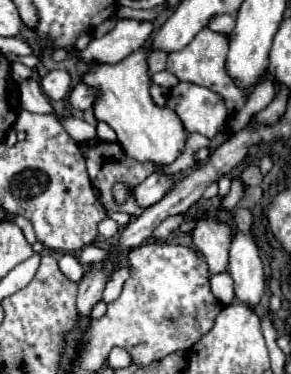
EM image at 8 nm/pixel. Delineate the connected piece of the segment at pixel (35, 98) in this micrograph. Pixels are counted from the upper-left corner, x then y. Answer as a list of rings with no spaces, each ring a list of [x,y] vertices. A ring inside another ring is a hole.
[[[29,77],[19,85],[19,103],[21,109],[31,113],[53,113],[53,107],[41,93],[41,87],[37,87],[35,77]]]

